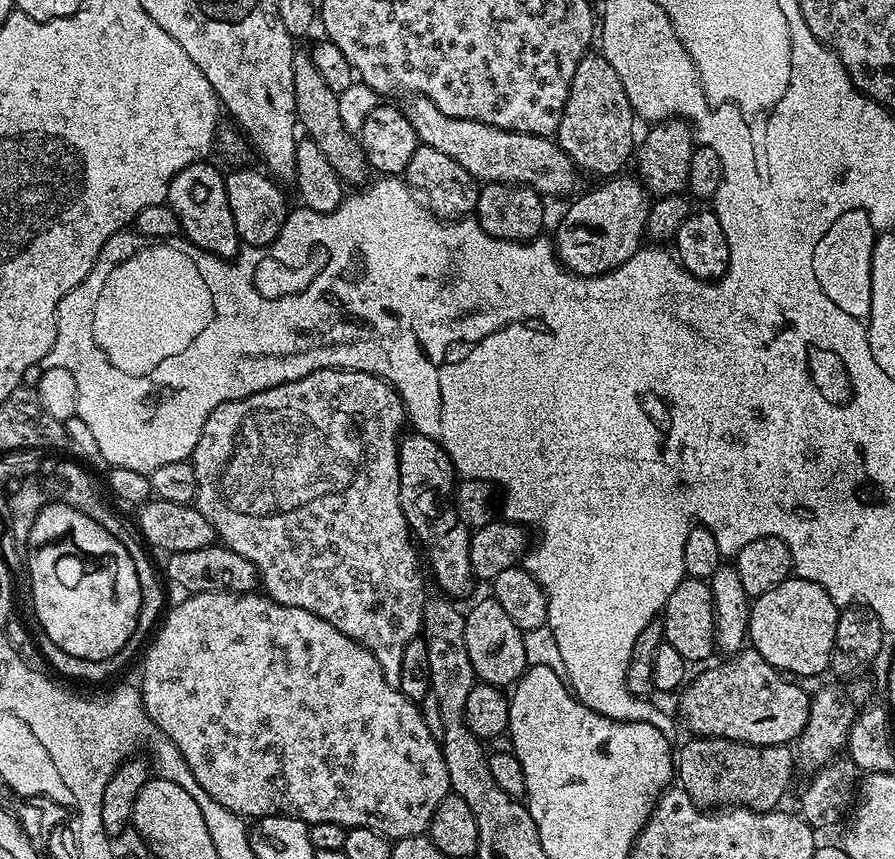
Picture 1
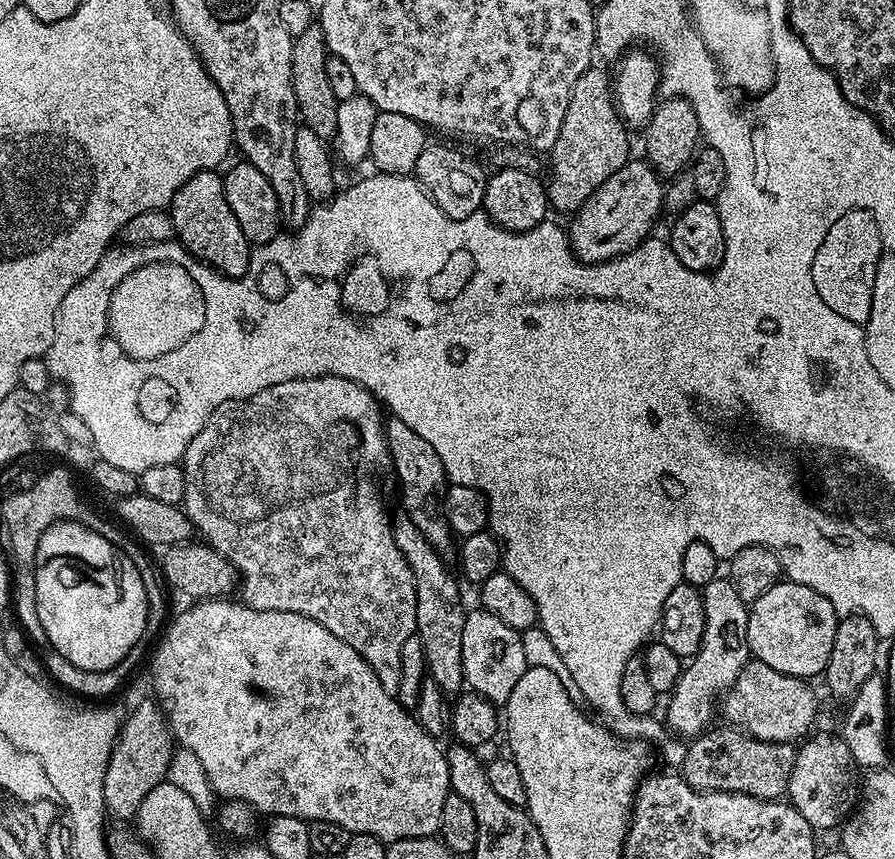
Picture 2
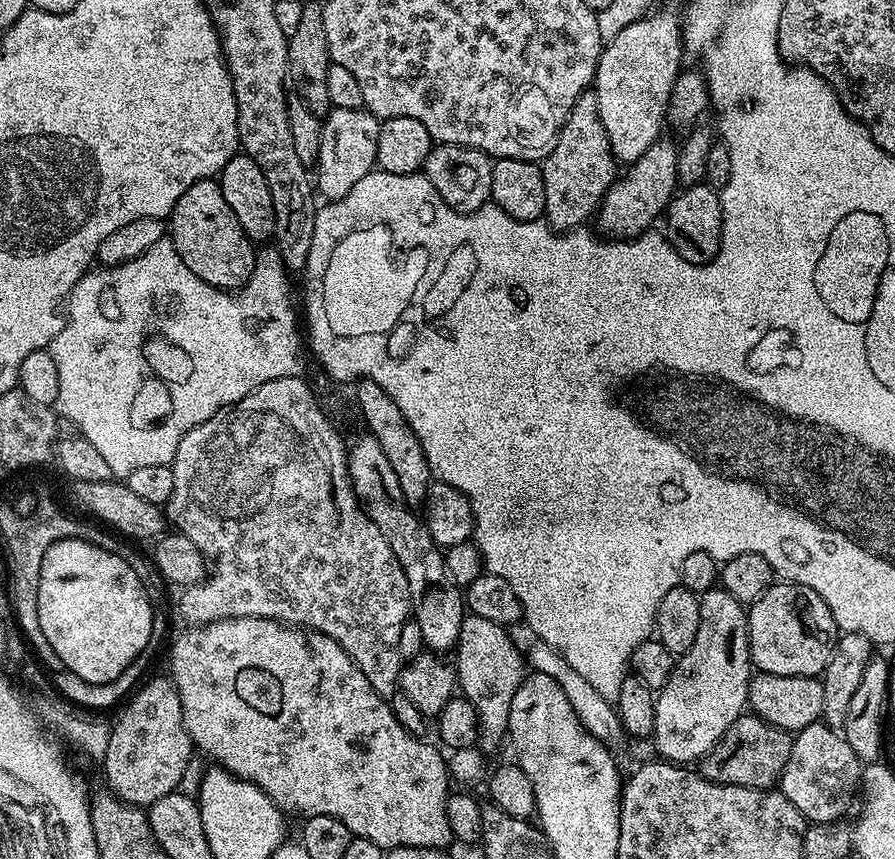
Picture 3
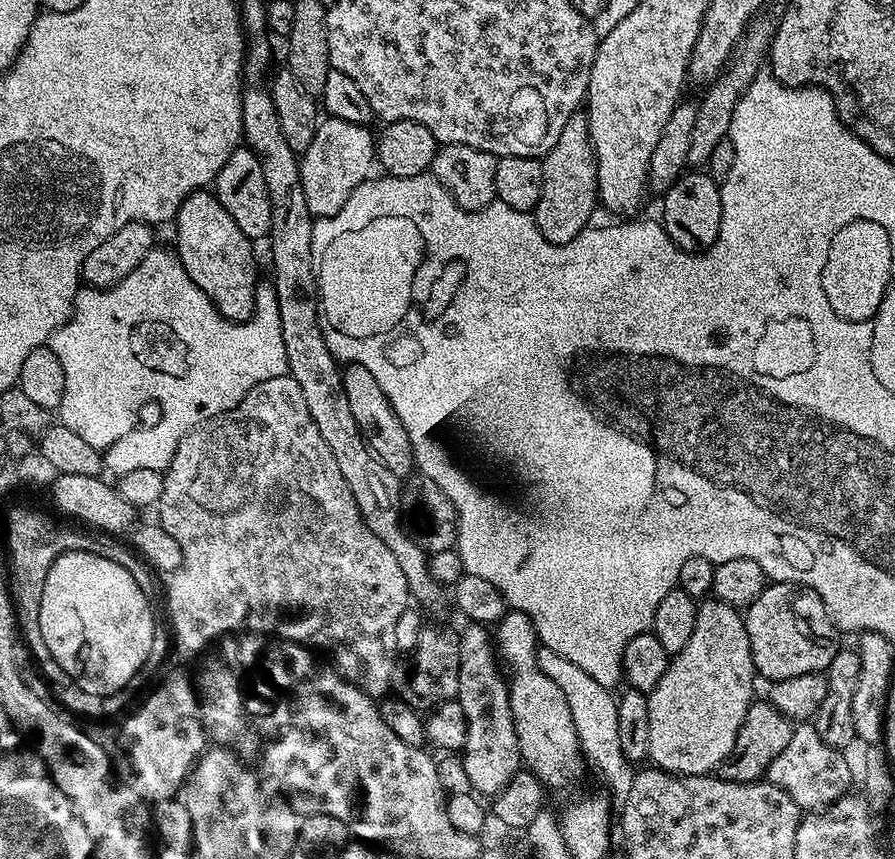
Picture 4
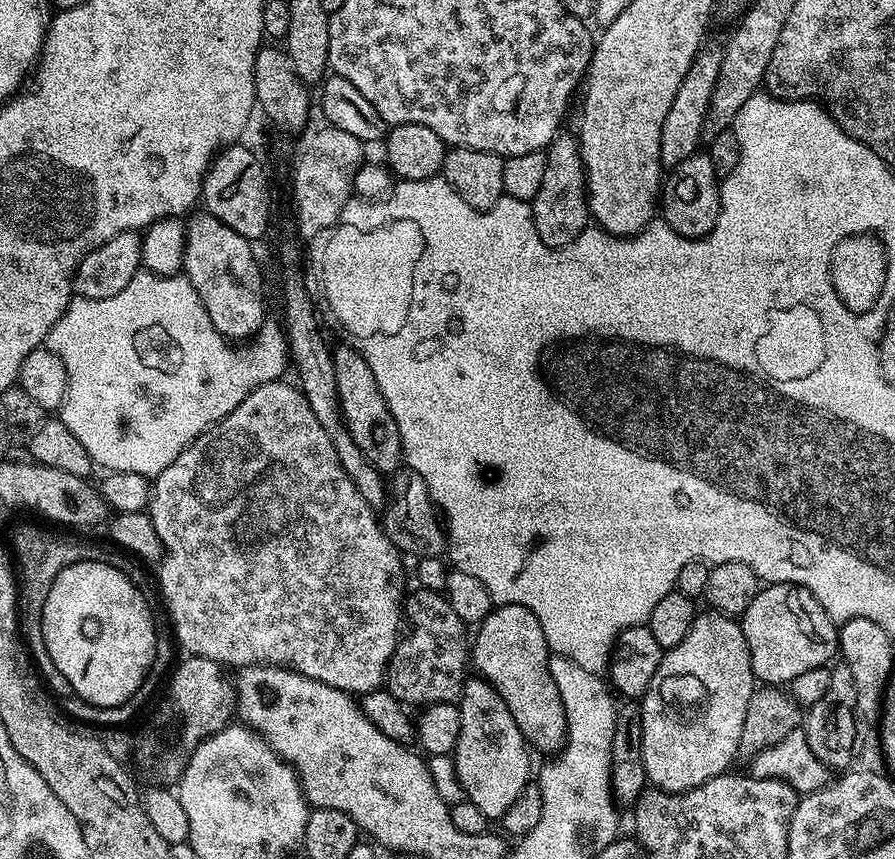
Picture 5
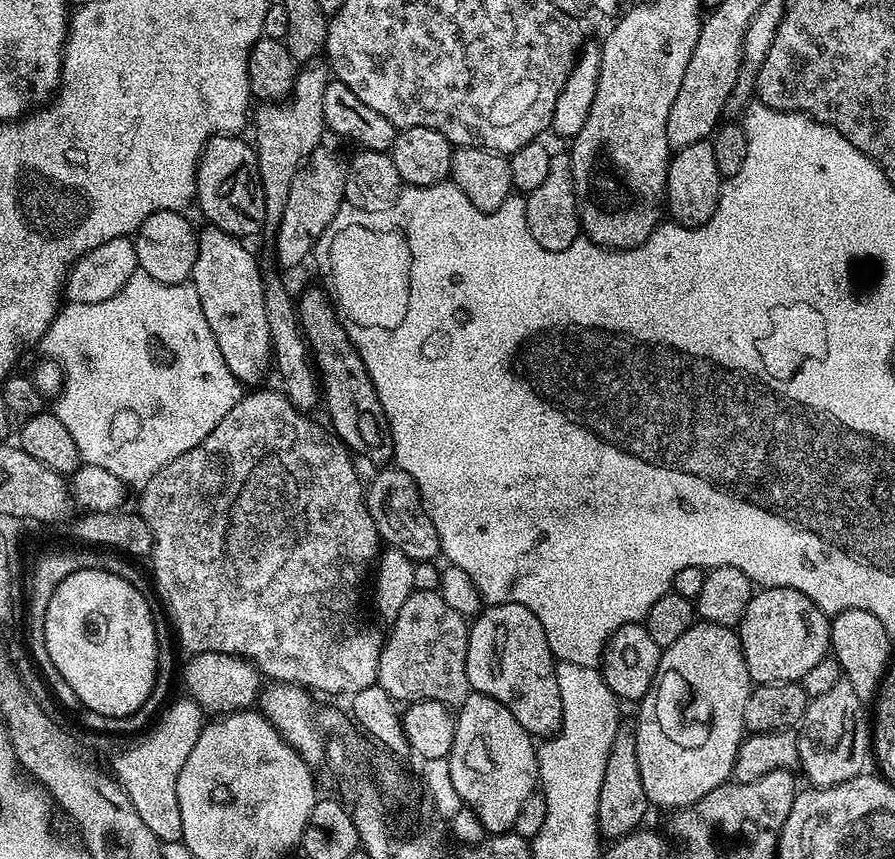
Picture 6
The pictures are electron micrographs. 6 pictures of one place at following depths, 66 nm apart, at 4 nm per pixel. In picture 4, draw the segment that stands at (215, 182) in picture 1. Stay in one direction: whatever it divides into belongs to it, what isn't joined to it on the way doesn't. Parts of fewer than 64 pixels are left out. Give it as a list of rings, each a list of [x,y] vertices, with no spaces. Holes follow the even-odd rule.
[[[201,190],[191,192],[182,202],[174,221],[176,227],[176,245],[174,251],[180,258],[180,264],[190,274],[194,286],[201,288],[207,296],[216,303],[216,308],[227,320],[243,322],[252,318],[252,312],[256,308],[256,252],[253,241],[249,240],[242,230],[238,230],[238,222],[230,218],[230,213],[222,202],[218,202],[215,191]]]

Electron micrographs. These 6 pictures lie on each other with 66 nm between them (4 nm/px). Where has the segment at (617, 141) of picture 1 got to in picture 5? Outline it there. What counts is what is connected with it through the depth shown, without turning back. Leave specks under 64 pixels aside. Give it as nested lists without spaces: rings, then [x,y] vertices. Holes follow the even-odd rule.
[[[556,135],[544,152],[546,166],[542,174],[542,186],[538,186],[538,194],[530,201],[536,233],[547,248],[565,248],[590,224],[588,185],[584,182],[580,146],[575,135],[564,135]]]

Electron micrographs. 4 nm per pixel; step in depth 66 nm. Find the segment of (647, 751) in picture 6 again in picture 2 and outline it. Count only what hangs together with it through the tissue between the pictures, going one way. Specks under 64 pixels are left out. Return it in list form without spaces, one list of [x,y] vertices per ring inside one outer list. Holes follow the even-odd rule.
[[[717,578],[710,581],[702,589],[702,595],[704,598],[704,633],[700,639],[700,648],[696,655],[687,661],[675,688],[667,697],[669,700],[666,724],[680,738],[695,738],[713,723],[712,715],[715,712],[717,715],[718,701],[729,688],[736,684],[738,674],[750,659],[748,650],[749,605],[738,594],[738,590],[734,590],[731,579]]]

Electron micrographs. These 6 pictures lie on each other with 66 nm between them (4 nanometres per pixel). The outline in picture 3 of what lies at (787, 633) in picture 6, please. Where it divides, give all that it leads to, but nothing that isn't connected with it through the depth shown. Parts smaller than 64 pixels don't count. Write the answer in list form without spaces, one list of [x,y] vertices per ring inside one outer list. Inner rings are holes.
[[[776,582],[767,588],[747,609],[748,613],[748,645],[752,651],[752,663],[760,672],[778,674],[779,676],[815,676],[824,671],[826,662],[830,662],[830,654],[838,639],[838,629],[830,614],[830,606],[822,602],[814,590],[801,584]]]

